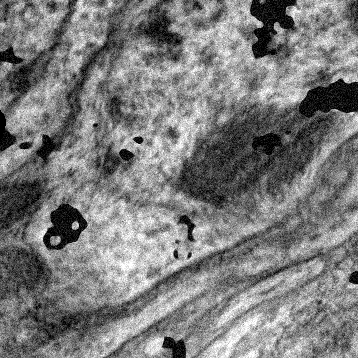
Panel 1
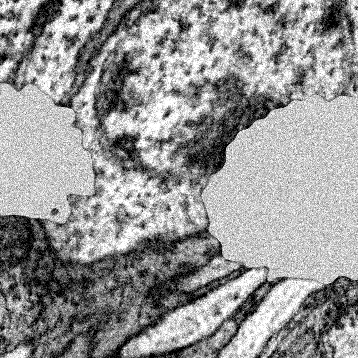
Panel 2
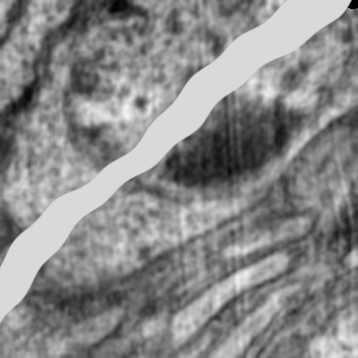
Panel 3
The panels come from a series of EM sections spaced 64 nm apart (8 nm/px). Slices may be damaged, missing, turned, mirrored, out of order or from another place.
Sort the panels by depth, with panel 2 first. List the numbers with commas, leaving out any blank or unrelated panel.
2, 3, 1

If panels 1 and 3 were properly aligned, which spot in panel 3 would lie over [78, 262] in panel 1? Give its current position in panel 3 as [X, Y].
[72, 245]

